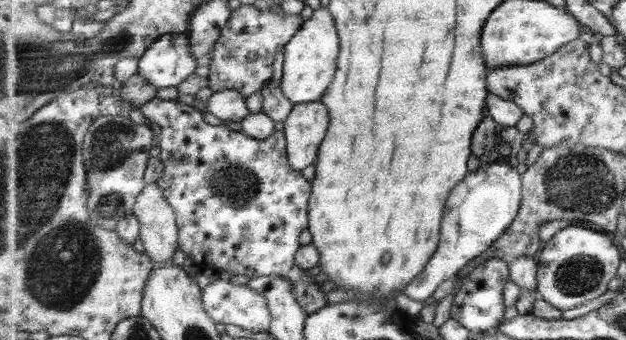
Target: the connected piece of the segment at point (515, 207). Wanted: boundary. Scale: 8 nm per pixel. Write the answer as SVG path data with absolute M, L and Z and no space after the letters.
M485 161L482 167L464 180L448 202L448 216L444 216L443 242L424 273L408 284L404 293L414 300L424 302L436 294L447 280L456 277L472 260L484 255L515 223L523 207L523 177L515 163Z

